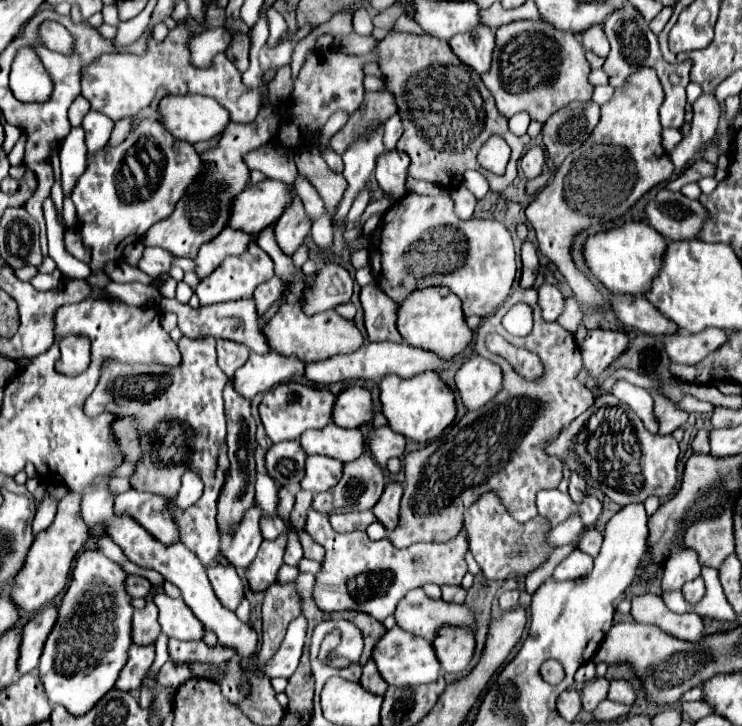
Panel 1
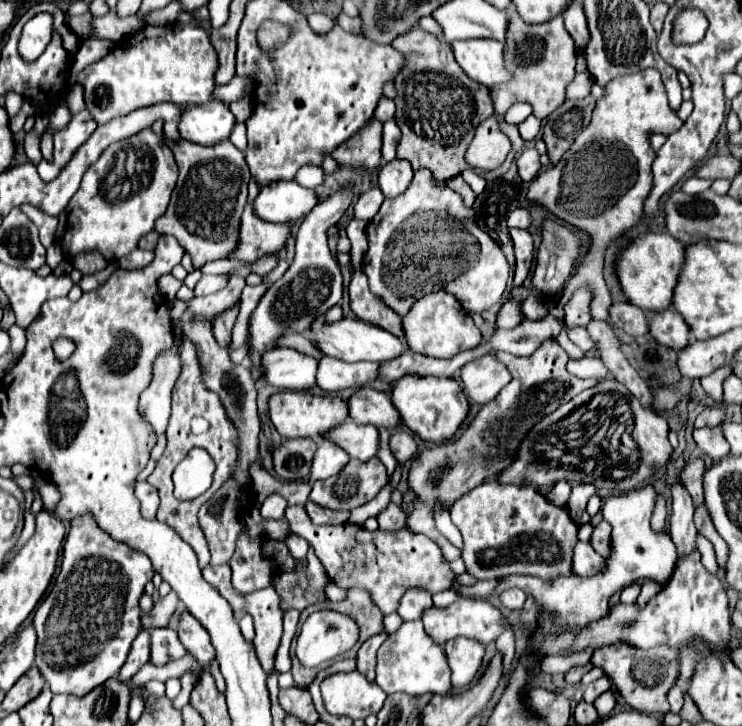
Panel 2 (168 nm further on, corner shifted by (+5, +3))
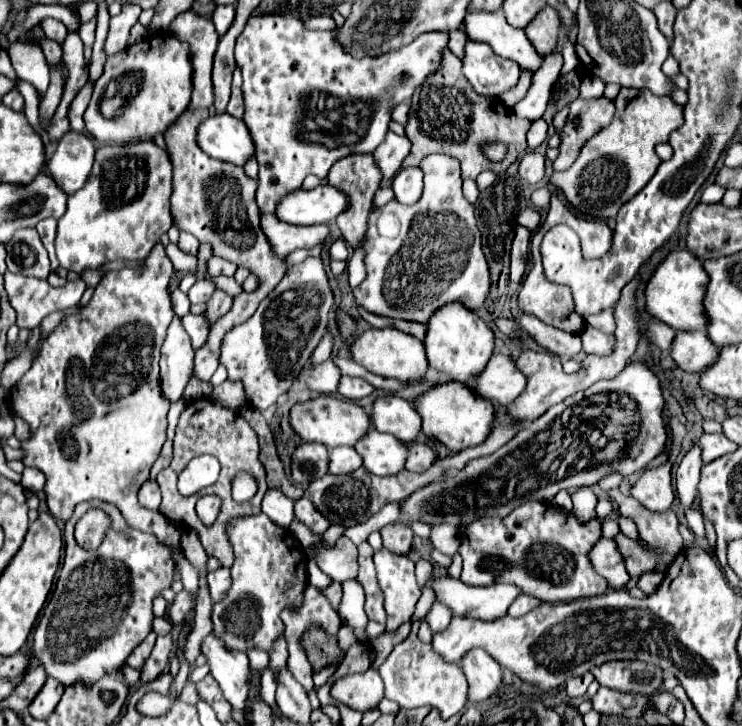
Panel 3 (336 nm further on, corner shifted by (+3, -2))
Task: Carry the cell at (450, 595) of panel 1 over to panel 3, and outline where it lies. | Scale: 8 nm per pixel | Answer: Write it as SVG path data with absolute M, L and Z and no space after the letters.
M433 604L433 606L431 606L431 610L429 610L429 614L425 616L425 620L427 620L427 624L429 624L431 632L433 632L433 634L437 634L437 632L445 630L445 628L449 626L449 622L451 622L449 608L445 608L443 604Z

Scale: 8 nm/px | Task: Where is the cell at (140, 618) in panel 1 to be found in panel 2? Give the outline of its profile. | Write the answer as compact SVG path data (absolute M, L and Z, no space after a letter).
M171 591L167 597L159 599L149 613L145 613L141 617L141 627L147 629L147 631L149 629L155 629L155 627L167 627L169 625L169 619L171 619L171 615L175 613L177 607L179 607L179 599Z

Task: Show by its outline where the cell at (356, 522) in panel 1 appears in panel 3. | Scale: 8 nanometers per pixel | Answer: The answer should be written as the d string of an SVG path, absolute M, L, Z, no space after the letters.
M307 494L295 500L295 518L315 534L323 534L329 528L329 522L313 508L313 502L307 498Z

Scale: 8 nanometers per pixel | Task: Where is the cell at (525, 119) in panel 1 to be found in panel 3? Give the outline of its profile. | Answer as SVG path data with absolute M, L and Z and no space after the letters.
M561 22L559 28L559 44L557 50L551 52L549 56L545 56L545 64L531 76L531 86L527 90L527 94L523 96L523 100L519 100L519 104L515 106L515 114L527 120L537 120L543 116L549 96L551 96L551 88L559 76L559 70L563 66L563 56L561 56L561 44L567 36L567 30Z

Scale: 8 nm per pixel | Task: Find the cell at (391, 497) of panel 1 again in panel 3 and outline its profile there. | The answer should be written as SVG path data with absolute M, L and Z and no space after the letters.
M387 524L381 528L383 546L393 554L409 554L413 542L413 530L405 524Z

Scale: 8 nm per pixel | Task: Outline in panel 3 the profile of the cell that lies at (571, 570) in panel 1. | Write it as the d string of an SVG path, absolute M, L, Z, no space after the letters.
M601 538L589 554L595 570L609 580L611 588L623 588L629 582L629 574L625 570L625 562L621 552L617 550L617 542L613 538Z

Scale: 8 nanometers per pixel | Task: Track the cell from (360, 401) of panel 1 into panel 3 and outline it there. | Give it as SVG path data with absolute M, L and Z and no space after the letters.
M393 394L377 398L377 402L373 404L371 420L375 430L393 434L405 444L415 442L421 434L421 416L415 410L413 402Z

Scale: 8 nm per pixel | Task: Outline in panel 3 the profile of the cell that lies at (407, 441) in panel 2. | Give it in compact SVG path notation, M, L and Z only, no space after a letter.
M413 442L409 444L409 460L405 468L411 472L425 472L437 458L439 458L439 452L433 450L429 444Z

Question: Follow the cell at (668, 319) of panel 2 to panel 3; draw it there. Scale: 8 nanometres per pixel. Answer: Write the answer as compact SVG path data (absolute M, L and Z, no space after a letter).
M705 330L677 332L677 340L671 348L671 358L685 372L705 372L719 356L721 348L715 346Z

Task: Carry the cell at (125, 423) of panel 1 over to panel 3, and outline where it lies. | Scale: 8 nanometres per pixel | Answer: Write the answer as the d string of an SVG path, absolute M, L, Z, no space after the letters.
M175 316L161 348L161 388L165 388L165 396L169 396L171 402L183 396L185 384L189 382L189 368L193 368L193 354L189 334L181 318Z

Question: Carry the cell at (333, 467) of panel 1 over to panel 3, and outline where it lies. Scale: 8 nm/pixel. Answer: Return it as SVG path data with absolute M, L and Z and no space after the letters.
M353 446L333 448L329 452L329 458L331 458L331 462L329 462L331 474L351 474L363 466L363 458L357 456L357 450Z

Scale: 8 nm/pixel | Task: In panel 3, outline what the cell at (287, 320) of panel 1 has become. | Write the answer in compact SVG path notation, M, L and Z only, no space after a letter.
M371 328L371 330L363 332L349 346L349 352L353 354L353 360L357 364L365 366L369 372L379 374L379 376L387 376L387 378L395 378L395 380L403 382L405 386L409 386L413 382L421 382L427 374L427 368L429 368L423 342L411 334L405 334L395 328L383 328L383 330Z

